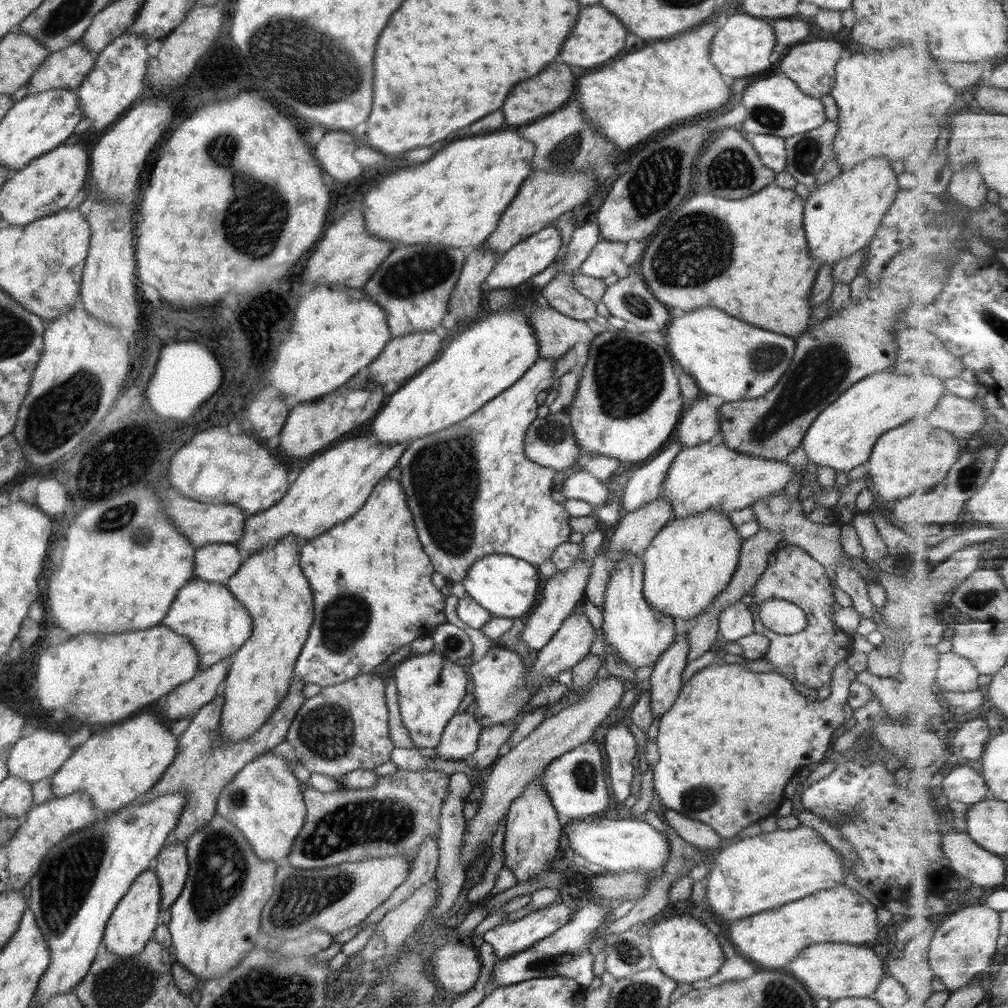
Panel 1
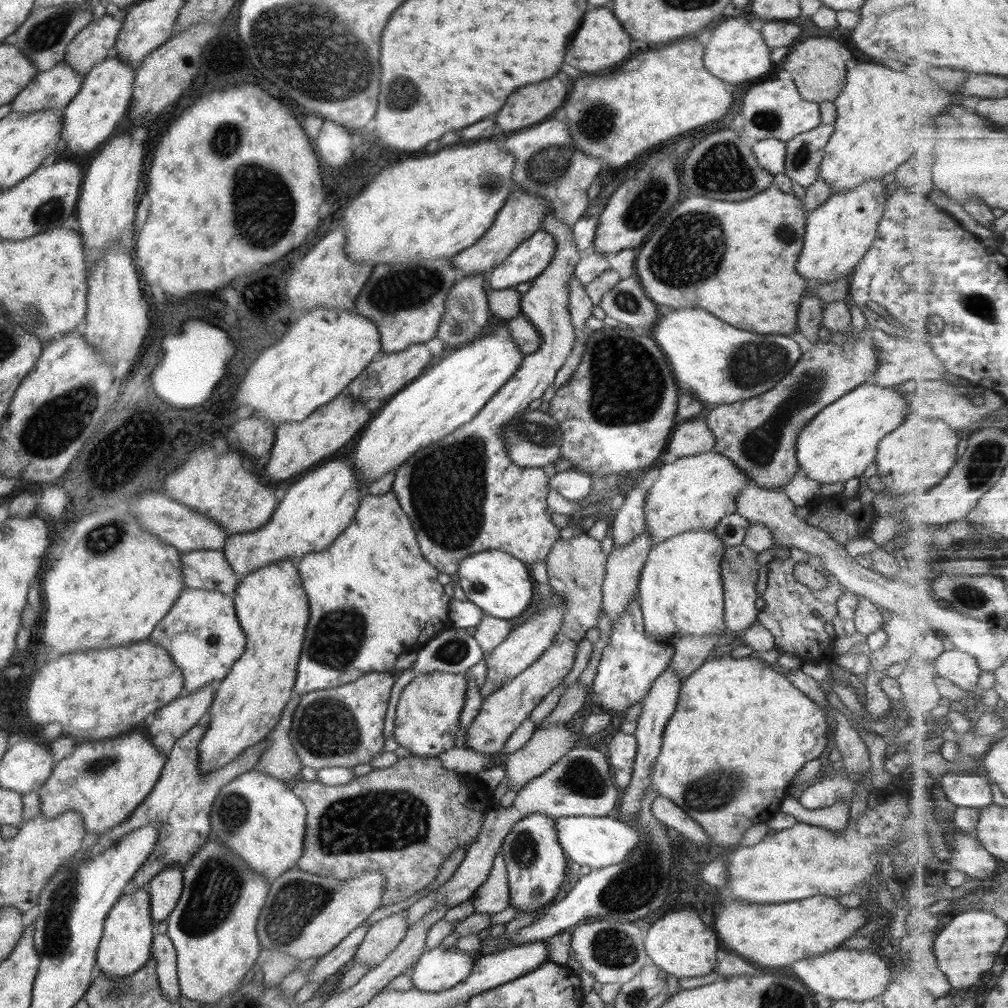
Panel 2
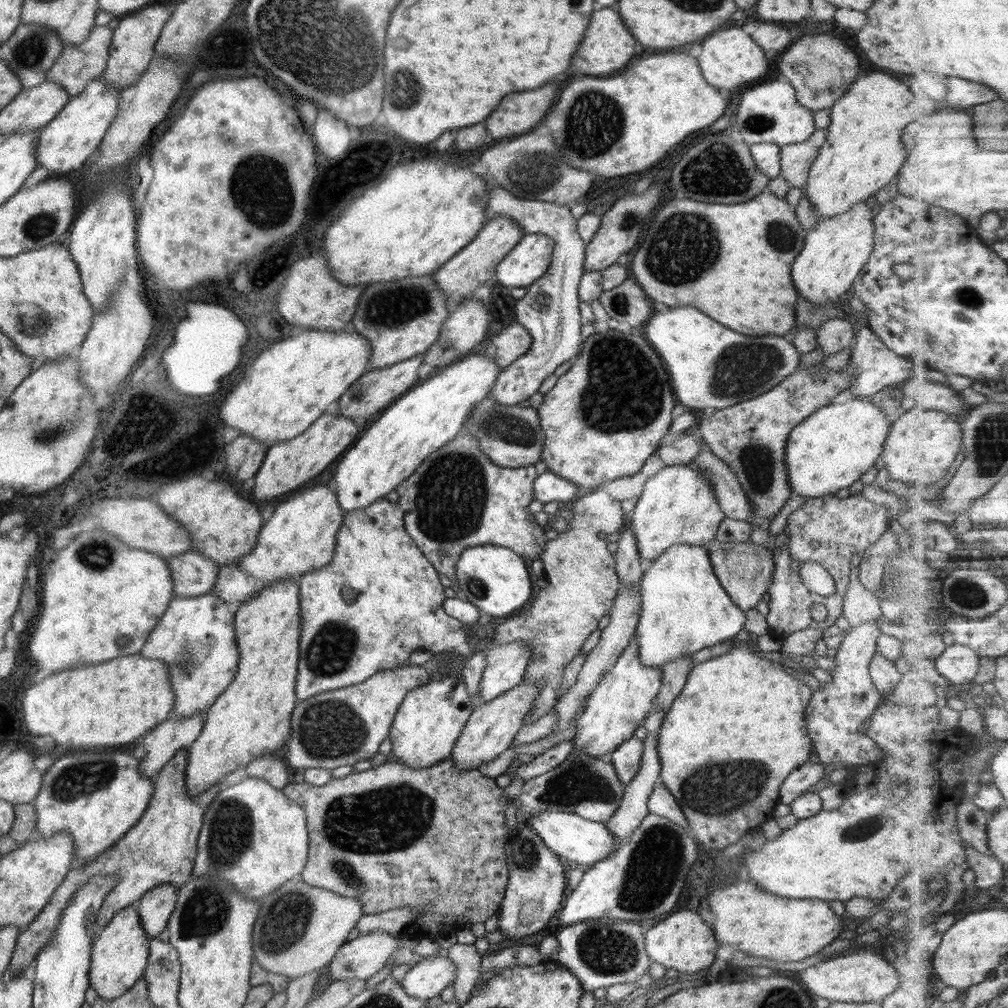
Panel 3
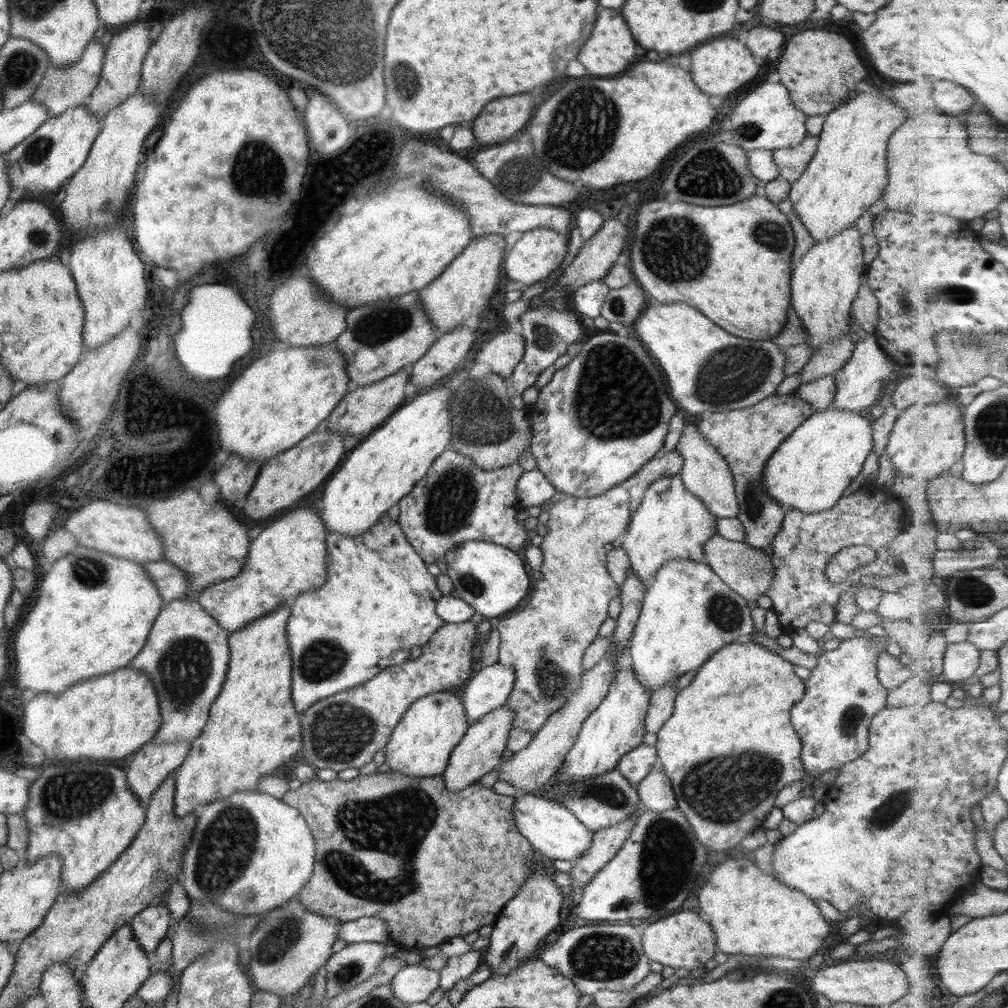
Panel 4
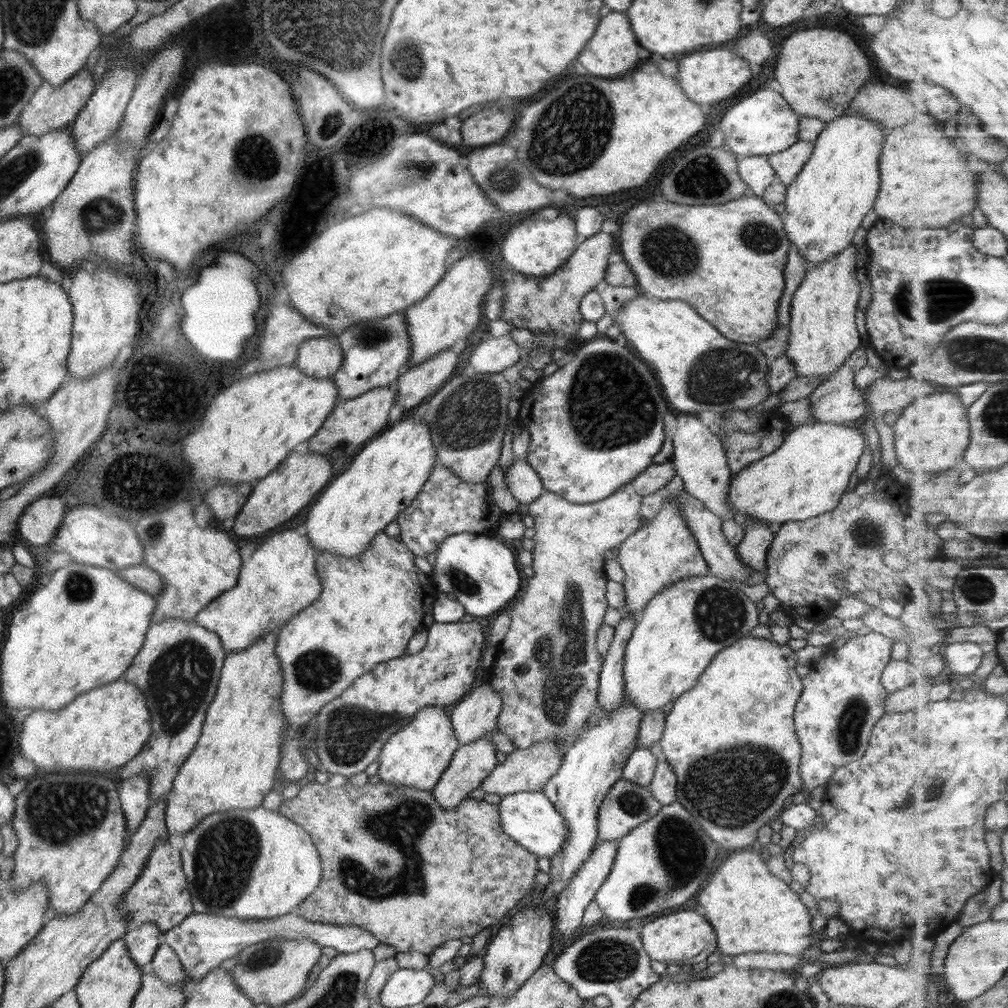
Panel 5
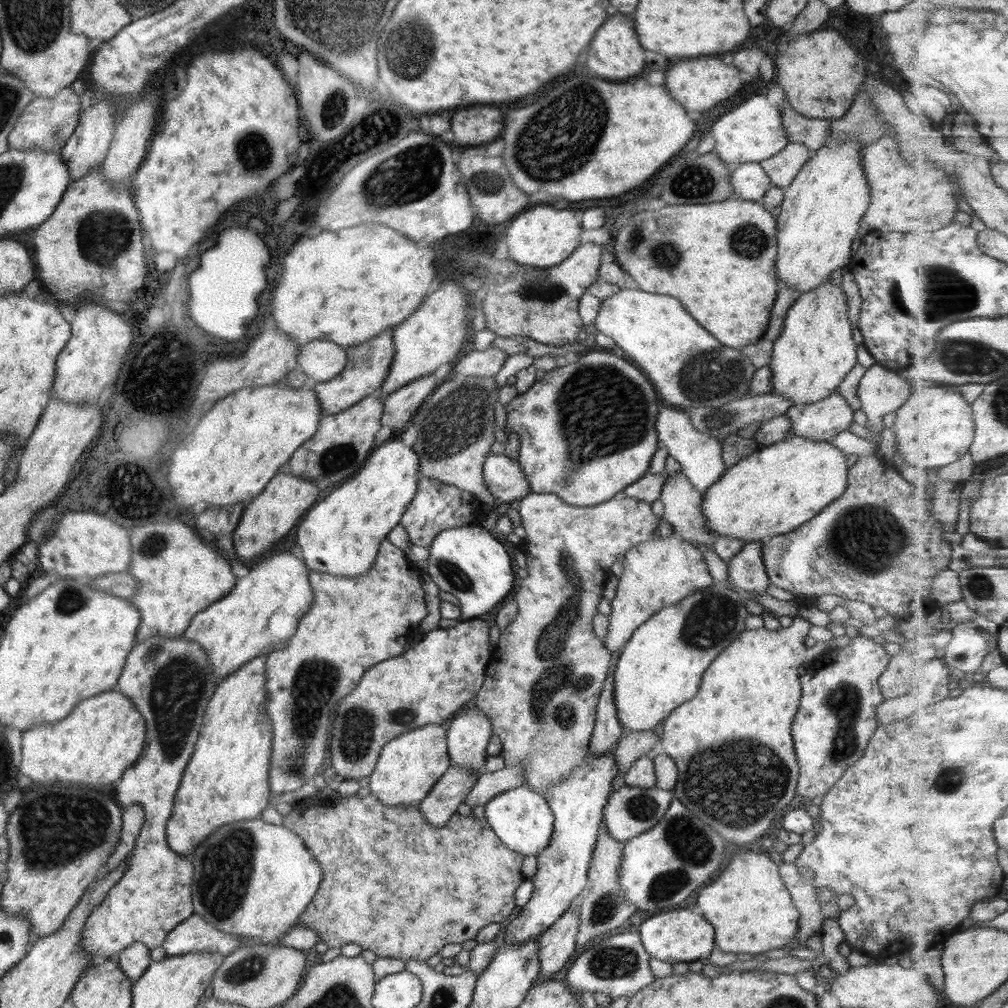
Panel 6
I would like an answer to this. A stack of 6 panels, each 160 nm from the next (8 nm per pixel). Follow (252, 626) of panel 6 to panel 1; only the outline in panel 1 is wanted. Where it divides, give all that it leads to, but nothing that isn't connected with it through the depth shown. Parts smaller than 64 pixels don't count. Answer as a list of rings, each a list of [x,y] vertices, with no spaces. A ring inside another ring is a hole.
[[[369,434],[354,436],[334,448],[328,448],[299,472],[298,479],[288,487],[284,498],[274,506],[246,517],[243,535],[234,544],[241,546],[240,550],[254,554],[289,534],[301,542],[320,536],[354,516],[364,506],[374,486],[398,465],[408,444],[410,442],[381,444]]]

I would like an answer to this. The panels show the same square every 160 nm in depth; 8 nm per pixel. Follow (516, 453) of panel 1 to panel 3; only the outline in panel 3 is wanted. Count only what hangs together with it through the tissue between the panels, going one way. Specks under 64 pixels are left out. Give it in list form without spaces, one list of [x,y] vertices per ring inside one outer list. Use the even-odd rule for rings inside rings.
[[[490,183],[490,198],[486,204],[486,217],[492,220],[496,217],[514,219],[523,234],[545,234],[551,238],[555,246],[555,260],[548,270],[527,287],[527,293],[515,304],[516,320],[528,330],[532,336],[530,348],[512,364],[503,368],[497,376],[494,388],[491,390],[497,405],[518,405],[523,400],[538,392],[542,381],[560,364],[576,357],[583,344],[582,318],[579,304],[579,282],[585,273],[585,243],[577,231],[577,218],[571,214],[567,206],[552,202],[528,201],[517,198],[503,190],[498,184]],[[461,431],[457,438],[441,446],[424,459],[418,470],[410,478],[396,487],[398,493],[397,505],[403,510],[403,523],[410,538],[416,543],[420,552],[434,565],[434,568],[456,581],[456,563],[460,553],[468,547],[478,545],[498,545],[516,551],[521,557],[540,558],[544,550],[543,517],[530,515],[528,505],[533,498],[534,479],[538,472],[534,466],[508,468],[500,467],[480,450],[477,438]]]

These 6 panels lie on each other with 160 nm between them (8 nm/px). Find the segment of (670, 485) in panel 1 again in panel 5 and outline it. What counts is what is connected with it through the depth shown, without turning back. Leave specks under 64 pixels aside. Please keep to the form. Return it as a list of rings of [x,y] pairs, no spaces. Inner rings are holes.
[[[677,474],[674,475],[663,488],[665,501],[662,510],[654,518],[644,519],[640,530],[628,536],[619,546],[617,561],[625,572],[623,587],[626,604],[622,607],[625,615],[631,612],[639,617],[649,600],[681,578],[706,576],[710,573],[698,543],[679,511],[677,496],[684,491],[683,480]]]

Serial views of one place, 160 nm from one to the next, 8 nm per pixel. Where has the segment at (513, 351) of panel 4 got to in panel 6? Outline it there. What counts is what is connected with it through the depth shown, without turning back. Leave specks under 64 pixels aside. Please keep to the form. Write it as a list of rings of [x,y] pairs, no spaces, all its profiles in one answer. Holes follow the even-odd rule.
[[[488,347],[484,351],[471,351],[453,363],[452,372],[464,376],[495,377],[508,355],[498,347]]]

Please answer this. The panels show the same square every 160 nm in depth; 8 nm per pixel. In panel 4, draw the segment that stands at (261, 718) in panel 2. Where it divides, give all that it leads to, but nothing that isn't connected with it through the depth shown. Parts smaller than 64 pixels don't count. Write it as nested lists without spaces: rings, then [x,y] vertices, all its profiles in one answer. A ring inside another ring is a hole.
[[[286,601],[276,610],[249,622],[242,630],[230,633],[230,662],[222,690],[210,707],[206,727],[191,742],[186,758],[174,772],[174,812],[177,816],[186,816],[235,792],[257,790],[263,776],[272,774],[302,750],[300,714],[292,703],[292,656],[286,630],[291,606],[292,601]]]

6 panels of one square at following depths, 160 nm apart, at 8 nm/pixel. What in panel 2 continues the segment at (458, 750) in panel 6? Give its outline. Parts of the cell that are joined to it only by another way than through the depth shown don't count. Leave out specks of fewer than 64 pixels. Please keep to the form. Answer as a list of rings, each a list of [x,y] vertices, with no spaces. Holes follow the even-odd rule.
[[[540,583],[539,590],[542,594],[541,598],[545,602],[545,608],[538,610],[525,623],[510,631],[510,634],[494,650],[483,653],[483,660],[486,663],[486,669],[488,669],[486,684],[479,690],[483,699],[494,693],[502,685],[512,681],[516,675],[527,670],[532,663],[536,662],[544,654],[544,651],[551,646],[553,638],[560,630],[565,613],[563,607],[565,604],[563,604],[561,596],[557,596],[549,584]]]

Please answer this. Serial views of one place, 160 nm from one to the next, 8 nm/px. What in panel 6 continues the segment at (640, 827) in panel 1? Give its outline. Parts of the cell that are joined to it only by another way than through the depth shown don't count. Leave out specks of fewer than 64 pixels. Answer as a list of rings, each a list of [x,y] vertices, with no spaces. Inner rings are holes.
[[[528,786],[506,790],[490,800],[484,808],[484,817],[496,836],[514,852],[524,856],[539,855],[550,842],[553,833],[554,815],[544,796],[533,792]]]

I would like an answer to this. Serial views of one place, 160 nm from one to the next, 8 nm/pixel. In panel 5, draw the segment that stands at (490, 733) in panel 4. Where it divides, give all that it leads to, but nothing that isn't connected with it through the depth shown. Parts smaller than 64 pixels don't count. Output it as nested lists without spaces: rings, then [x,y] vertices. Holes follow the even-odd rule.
[[[481,737],[470,744],[460,745],[456,749],[448,768],[442,773],[440,780],[432,790],[436,803],[442,808],[446,810],[456,808],[494,770],[498,760],[496,759],[497,750],[491,741],[491,737]]]

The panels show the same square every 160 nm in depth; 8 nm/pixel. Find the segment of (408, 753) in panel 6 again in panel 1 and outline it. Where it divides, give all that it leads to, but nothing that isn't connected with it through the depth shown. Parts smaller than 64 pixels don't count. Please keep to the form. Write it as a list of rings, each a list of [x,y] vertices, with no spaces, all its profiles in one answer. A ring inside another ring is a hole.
[[[429,652],[424,655],[410,654],[408,657],[395,666],[396,687],[398,687],[398,705],[402,723],[410,733],[412,742],[417,748],[436,748],[442,739],[442,732],[448,721],[456,714],[458,706],[467,694],[468,671],[464,663],[454,663],[450,659],[438,654]]]

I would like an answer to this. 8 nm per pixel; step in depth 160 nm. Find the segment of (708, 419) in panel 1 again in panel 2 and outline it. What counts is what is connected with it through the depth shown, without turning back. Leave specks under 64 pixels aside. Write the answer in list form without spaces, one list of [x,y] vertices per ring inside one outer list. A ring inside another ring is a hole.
[[[693,418],[674,428],[665,452],[676,457],[688,457],[712,451],[714,445],[715,438],[707,423]]]

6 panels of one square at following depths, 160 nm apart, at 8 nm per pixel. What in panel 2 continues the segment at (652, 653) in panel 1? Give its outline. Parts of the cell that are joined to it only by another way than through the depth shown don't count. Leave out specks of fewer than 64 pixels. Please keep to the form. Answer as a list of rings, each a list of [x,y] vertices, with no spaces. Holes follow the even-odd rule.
[[[638,598],[627,604],[627,609],[612,626],[588,700],[592,706],[598,706],[610,715],[622,716],[630,706],[640,703],[646,697],[654,680],[666,671],[674,657],[675,647],[667,642],[656,642],[646,634]]]

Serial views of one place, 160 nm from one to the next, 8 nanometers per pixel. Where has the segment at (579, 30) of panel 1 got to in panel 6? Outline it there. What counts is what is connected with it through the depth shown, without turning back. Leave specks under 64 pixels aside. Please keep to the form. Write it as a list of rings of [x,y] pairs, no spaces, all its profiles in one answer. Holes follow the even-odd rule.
[[[616,14],[610,16],[600,30],[596,32],[594,40],[590,42],[588,54],[586,54],[586,64],[592,72],[596,72],[602,78],[608,80],[620,80],[620,78],[628,78],[628,76],[636,76],[640,74],[640,70],[644,68],[644,48],[638,44],[636,38],[636,30],[634,30],[634,20],[630,20],[628,16]]]

